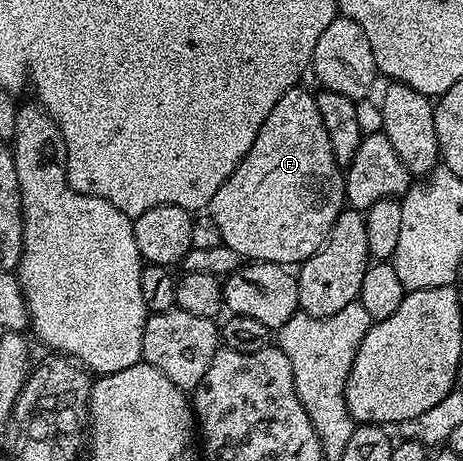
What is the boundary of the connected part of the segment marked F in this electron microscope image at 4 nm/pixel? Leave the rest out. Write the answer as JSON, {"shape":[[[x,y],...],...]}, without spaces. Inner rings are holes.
{"shape":[[[302,86],[289,88],[280,98],[280,102],[276,102],[276,106],[272,106],[272,114],[268,114],[268,118],[264,118],[264,126],[260,126],[260,134],[256,134],[256,142],[252,142],[252,150],[248,150],[248,154],[244,154],[244,158],[236,166],[234,173],[224,182],[224,186],[220,186],[220,190],[216,190],[216,194],[212,194],[208,205],[208,215],[216,222],[216,230],[220,230],[223,244],[236,250],[236,254],[240,254],[250,262],[265,262],[283,266],[301,265],[303,260],[320,250],[320,246],[328,238],[336,218],[344,210],[346,204],[346,181],[343,169],[332,154],[332,142],[328,142],[328,130],[324,130],[324,118],[320,118],[320,110],[314,101],[315,93],[313,91],[305,92],[304,88]]]}

